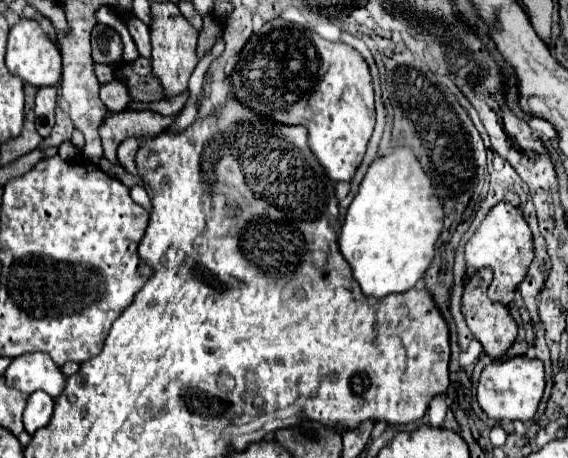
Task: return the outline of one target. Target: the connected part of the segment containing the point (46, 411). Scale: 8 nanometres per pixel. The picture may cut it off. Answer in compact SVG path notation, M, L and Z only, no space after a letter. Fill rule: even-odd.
M35 392L27 398L27 406L25 406L25 412L23 412L23 424L25 424L25 430L27 434L35 434L35 430L43 428L49 418L51 418L51 412L53 412L53 398L47 396L45 392Z

